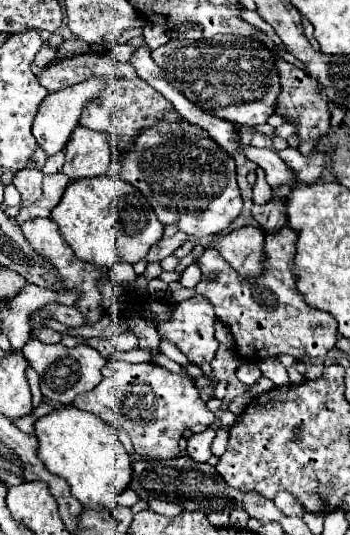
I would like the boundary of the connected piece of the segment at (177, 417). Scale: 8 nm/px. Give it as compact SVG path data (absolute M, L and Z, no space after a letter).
M109 360L103 368L103 380L91 390L73 400L73 404L79 410L93 412L99 418L105 418L107 422L117 422L125 432L131 436L131 442L135 446L135 452L141 454L147 460L171 460L179 456L179 440L185 430L193 428L195 424L211 426L215 416L213 412L207 410L205 402L201 400L197 388L191 384L187 376L179 376L169 372L163 366L157 366L153 362L143 362L143 364L131 364L123 360Z

